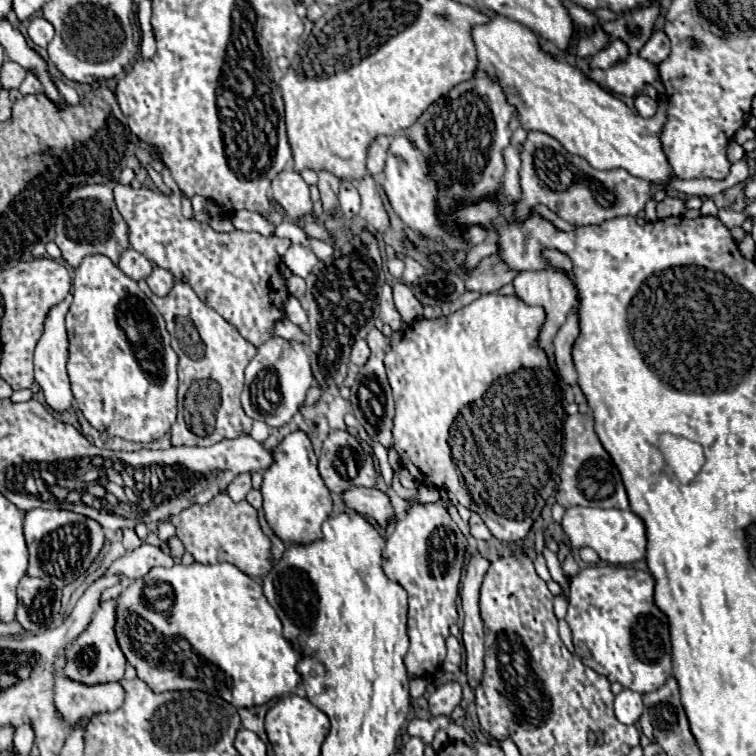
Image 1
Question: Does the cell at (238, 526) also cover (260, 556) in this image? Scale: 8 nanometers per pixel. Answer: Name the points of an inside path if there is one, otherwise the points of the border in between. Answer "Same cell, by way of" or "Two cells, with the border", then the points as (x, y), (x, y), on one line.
Same cell, by way of (254, 549)

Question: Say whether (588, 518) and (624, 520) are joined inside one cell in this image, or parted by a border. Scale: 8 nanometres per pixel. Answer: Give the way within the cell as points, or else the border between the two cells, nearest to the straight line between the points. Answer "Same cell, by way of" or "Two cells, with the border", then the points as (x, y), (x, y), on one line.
Same cell, by way of (616, 517)

